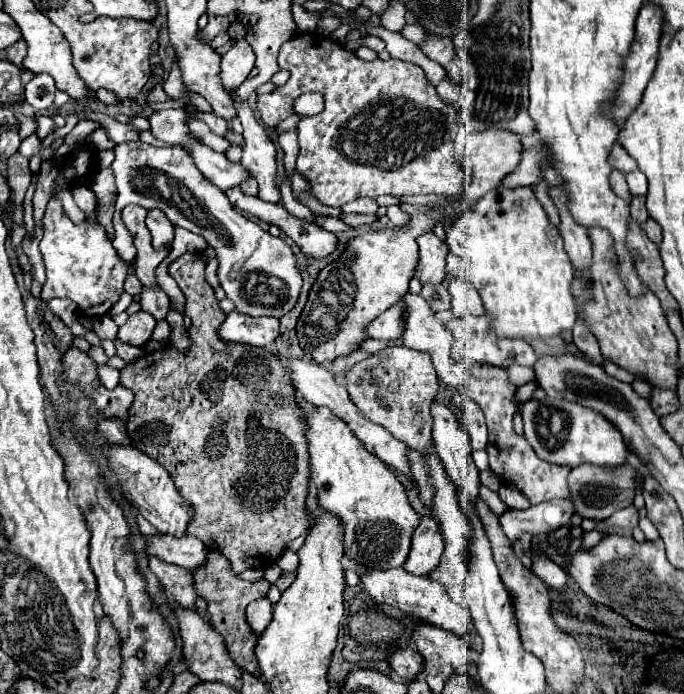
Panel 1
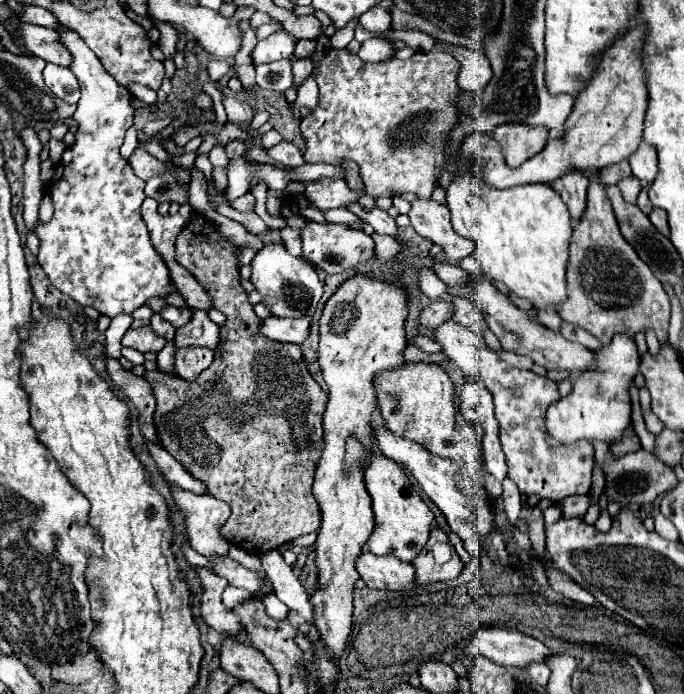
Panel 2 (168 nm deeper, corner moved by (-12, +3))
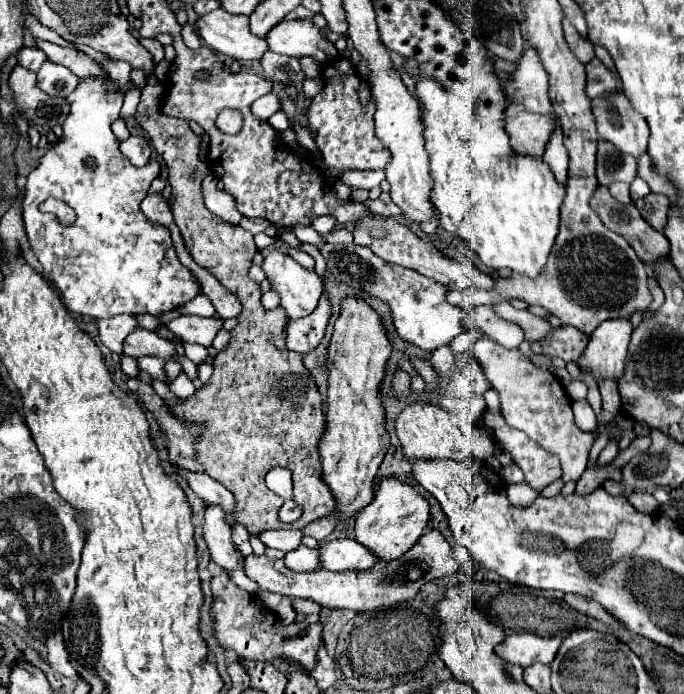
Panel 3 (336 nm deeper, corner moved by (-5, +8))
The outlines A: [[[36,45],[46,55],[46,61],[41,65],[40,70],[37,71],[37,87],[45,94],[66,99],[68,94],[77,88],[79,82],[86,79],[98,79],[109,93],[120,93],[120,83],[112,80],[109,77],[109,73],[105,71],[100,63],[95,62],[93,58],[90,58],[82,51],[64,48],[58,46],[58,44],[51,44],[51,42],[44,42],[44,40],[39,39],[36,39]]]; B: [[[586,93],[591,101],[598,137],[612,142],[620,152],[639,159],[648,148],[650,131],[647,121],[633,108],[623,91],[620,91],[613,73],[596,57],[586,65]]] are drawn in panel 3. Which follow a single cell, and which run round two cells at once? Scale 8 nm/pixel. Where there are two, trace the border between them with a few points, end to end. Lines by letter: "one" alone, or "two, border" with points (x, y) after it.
A: two, border (46, 59), (64, 65), (80, 80)
B: two, border (619, 91), (616, 90), (606, 95), (596, 96), (591, 101)

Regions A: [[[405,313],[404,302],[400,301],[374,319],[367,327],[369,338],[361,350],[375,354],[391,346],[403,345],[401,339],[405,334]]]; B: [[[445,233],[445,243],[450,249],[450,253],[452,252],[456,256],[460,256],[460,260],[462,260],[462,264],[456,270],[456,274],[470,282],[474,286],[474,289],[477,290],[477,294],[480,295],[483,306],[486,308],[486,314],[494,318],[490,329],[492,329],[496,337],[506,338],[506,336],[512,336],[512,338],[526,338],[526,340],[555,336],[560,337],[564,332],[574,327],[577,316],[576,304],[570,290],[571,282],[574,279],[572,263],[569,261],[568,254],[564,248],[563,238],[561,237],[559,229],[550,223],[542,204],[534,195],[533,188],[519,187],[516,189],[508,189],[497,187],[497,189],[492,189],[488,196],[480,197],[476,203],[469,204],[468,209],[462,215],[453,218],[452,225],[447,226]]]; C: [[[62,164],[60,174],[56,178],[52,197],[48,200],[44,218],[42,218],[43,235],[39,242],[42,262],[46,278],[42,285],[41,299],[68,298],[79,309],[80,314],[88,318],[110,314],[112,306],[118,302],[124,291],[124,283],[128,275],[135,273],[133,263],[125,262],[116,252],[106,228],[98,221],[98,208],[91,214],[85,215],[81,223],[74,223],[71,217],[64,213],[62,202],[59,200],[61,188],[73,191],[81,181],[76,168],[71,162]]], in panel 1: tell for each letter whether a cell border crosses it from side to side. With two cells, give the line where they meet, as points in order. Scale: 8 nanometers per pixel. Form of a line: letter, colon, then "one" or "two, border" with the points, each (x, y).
A: two, border (369, 338), (385, 339), (400, 339)
B: one
C: one

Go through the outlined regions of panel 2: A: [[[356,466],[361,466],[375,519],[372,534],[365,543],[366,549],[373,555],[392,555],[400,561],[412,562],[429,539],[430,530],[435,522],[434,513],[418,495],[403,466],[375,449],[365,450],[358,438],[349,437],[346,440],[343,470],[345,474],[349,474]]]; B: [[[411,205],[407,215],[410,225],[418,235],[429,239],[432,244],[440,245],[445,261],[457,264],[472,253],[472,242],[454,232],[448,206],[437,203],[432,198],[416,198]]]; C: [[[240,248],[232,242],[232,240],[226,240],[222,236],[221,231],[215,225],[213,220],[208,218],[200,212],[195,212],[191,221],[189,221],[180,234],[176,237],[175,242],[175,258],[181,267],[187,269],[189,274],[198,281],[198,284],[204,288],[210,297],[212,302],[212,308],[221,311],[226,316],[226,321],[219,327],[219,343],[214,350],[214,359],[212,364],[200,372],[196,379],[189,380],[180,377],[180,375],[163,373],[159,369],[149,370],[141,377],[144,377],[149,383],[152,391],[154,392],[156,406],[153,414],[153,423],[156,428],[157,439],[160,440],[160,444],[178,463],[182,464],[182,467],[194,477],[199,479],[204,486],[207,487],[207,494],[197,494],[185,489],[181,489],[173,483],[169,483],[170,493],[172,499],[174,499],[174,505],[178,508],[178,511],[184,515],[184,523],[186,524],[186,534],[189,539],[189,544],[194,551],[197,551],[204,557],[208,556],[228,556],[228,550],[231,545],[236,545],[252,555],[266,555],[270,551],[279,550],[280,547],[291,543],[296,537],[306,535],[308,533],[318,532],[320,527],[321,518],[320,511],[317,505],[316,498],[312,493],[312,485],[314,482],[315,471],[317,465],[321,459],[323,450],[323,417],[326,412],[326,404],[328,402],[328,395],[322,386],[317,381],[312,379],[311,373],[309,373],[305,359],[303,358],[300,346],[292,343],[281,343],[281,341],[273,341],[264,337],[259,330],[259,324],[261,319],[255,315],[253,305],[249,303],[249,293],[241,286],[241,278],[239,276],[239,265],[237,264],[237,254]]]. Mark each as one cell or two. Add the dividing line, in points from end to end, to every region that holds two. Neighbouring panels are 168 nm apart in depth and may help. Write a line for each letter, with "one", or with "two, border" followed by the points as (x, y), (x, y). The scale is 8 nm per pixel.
A: one
B: one
C: two, border (207, 494), (219, 498), (230, 509), (230, 514), (219, 529), (219, 532), (231, 544)

